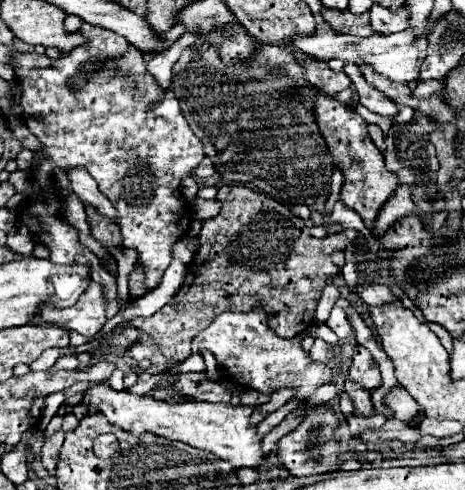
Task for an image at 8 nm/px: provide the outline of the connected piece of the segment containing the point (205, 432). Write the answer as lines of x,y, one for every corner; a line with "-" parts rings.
92,384
82,398
84,406
96,408
108,418
110,424
120,426
130,434
152,432
168,440
180,440
192,448
212,452
216,458
230,462
236,468
248,466
256,468
264,452
260,450
260,438
256,436
256,426
248,422
254,408
232,406
232,404
208,404
198,400
180,400
180,402
158,402
150,398
152,394
132,394
128,390
112,390
108,384

